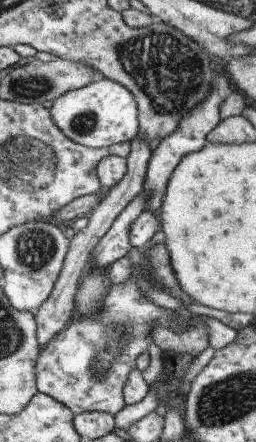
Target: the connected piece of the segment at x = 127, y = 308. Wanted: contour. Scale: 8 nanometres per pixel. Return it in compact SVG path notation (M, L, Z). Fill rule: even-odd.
M133 275L119 285L110 285L93 315L73 315L67 327L38 351L35 363L38 392L66 406L73 415L99 411L113 416L124 407L122 390L129 366L136 367L137 357L146 353L153 342L149 331L155 327L169 328L173 321L173 311L155 307L141 295Z

